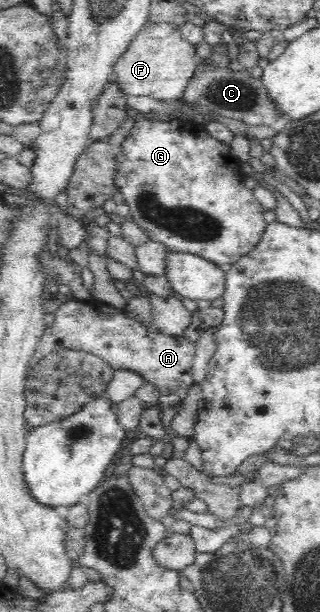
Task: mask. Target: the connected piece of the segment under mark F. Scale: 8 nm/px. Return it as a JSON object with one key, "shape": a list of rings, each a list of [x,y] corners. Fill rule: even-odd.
{"shape":[[[148,22],[131,41],[123,56],[114,66],[113,80],[126,96],[150,96],[157,100],[182,102],[191,77],[196,72],[197,50],[181,36],[181,27]]]}

